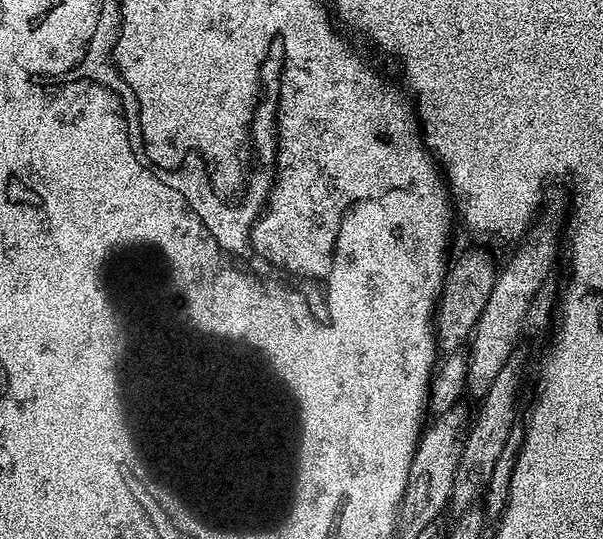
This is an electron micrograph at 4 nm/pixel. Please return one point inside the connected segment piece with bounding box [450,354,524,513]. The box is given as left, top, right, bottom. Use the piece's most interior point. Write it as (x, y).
(484, 445)

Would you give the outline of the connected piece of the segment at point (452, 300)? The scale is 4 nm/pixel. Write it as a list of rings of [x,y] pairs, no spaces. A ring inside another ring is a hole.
[[[476,248],[466,249],[457,261],[455,259],[449,265],[434,317],[437,347],[443,353],[459,351],[471,337],[471,332],[476,327],[482,309],[494,288],[497,271],[497,265],[494,266],[489,254]]]

